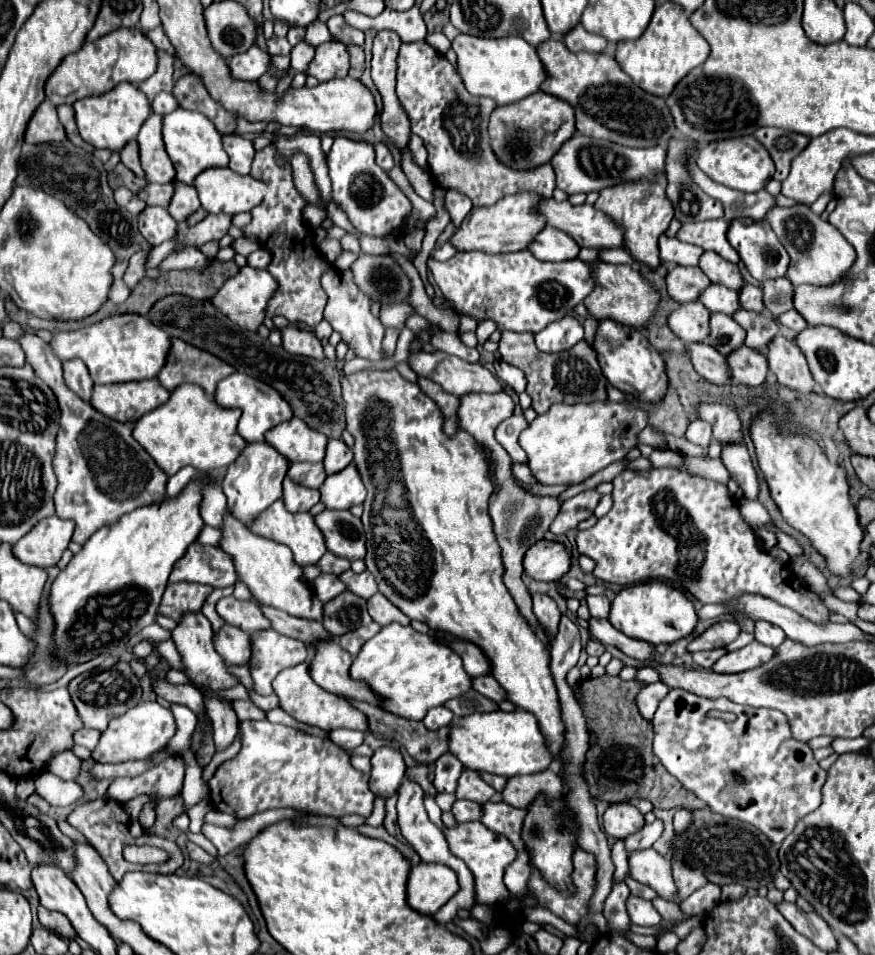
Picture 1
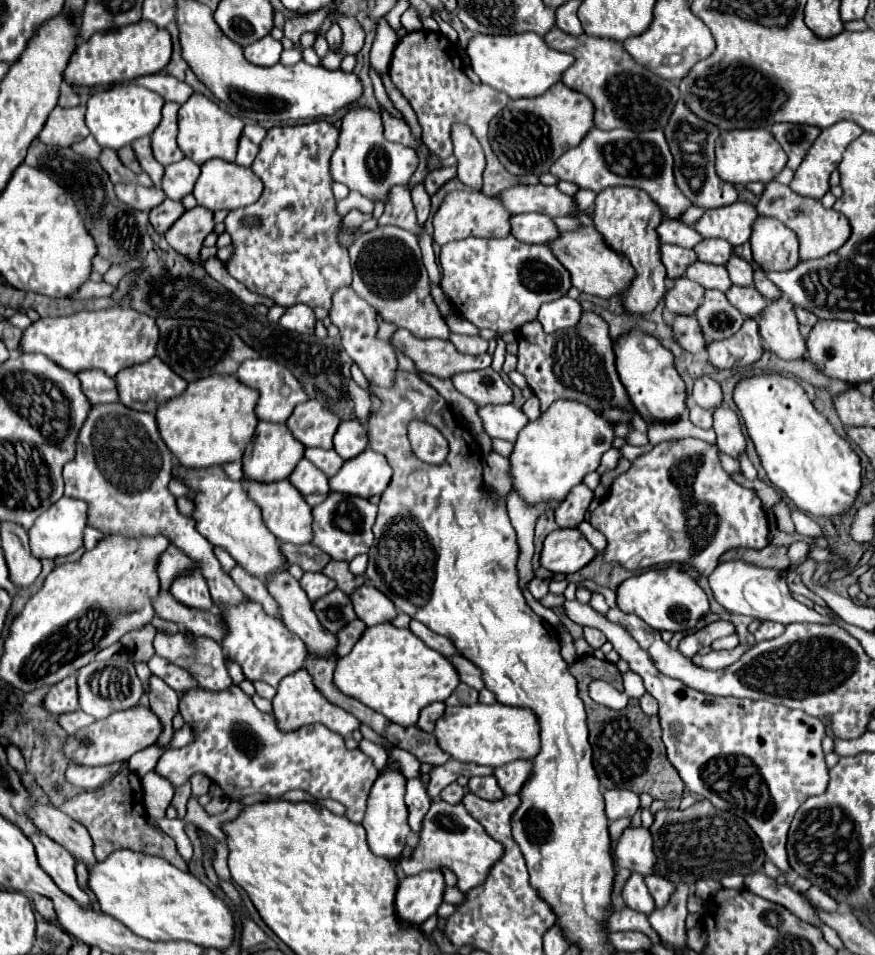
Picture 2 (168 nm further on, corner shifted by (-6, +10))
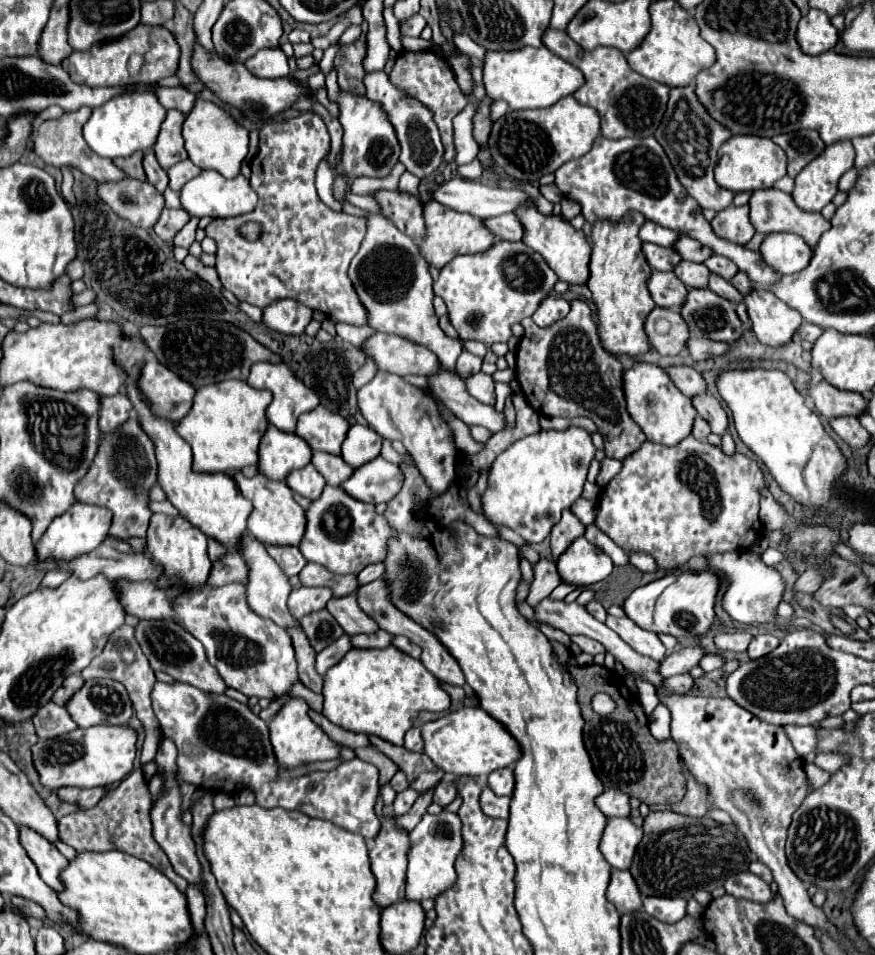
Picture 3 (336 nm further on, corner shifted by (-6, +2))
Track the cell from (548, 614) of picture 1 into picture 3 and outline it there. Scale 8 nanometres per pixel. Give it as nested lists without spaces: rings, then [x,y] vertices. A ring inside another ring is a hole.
[[[540,560],[534,568],[534,582],[530,586],[530,594],[528,594],[528,604],[536,606],[538,602],[542,602],[558,584],[560,584],[560,576],[556,574],[556,564],[552,560]]]

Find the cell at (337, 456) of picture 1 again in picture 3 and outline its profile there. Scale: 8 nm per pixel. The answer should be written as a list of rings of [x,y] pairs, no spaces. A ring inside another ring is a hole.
[[[354,424],[342,444],[342,458],[348,466],[360,468],[362,464],[374,460],[380,454],[380,446],[382,438],[370,426]]]

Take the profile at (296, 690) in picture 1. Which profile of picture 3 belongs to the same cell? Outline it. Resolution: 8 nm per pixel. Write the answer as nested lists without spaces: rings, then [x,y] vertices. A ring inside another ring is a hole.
[[[290,698],[286,704],[274,714],[270,722],[270,740],[274,746],[274,754],[280,760],[284,768],[292,768],[298,764],[308,764],[308,762],[318,762],[318,760],[332,760],[340,756],[342,744],[334,742],[312,718],[310,718],[310,708],[302,698]]]

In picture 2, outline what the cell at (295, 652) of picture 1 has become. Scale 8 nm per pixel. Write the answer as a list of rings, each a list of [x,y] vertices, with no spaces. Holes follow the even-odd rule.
[[[248,600],[236,606],[220,606],[220,618],[224,618],[226,628],[226,636],[220,646],[226,650],[226,658],[230,662],[240,664],[246,680],[260,680],[272,688],[278,688],[284,676],[294,674],[294,670],[300,670],[304,666],[304,660],[308,656],[304,642],[296,638],[296,634],[292,634],[280,620],[264,614],[258,602]]]

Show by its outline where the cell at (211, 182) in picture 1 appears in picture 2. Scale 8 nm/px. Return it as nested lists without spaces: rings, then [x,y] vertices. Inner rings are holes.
[[[208,160],[202,164],[200,178],[192,190],[196,202],[208,210],[236,210],[248,204],[254,204],[262,194],[262,182],[260,178],[244,166],[224,162],[224,160]]]

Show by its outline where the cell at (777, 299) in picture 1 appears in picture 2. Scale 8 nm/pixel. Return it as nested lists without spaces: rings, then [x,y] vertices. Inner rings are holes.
[[[754,272],[754,288],[766,298],[766,300],[774,300],[780,296],[780,290],[762,274],[762,272]]]

